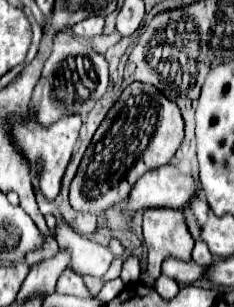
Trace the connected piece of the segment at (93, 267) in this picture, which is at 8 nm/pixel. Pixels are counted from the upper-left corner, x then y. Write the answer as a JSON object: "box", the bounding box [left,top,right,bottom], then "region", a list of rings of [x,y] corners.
{"box":[46,202,114,278],"region":[[[48,202],[48,204],[50,204],[50,212],[46,212],[46,214],[54,214],[58,224],[62,224],[62,226],[58,226],[60,230],[56,234],[56,242],[60,244],[60,248],[70,252],[70,266],[78,274],[90,274],[90,276],[100,278],[108,270],[110,262],[114,260],[114,254],[106,246],[66,228],[64,218],[62,218],[60,210],[56,208],[56,204],[54,202]]]}

